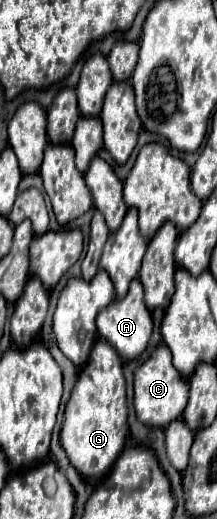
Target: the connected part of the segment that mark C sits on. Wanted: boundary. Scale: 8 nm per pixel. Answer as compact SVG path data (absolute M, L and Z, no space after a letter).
M160 344L152 356L134 372L134 408L142 424L154 428L166 428L170 422L178 420L188 402L188 382L178 378L178 370L172 366L170 350Z

